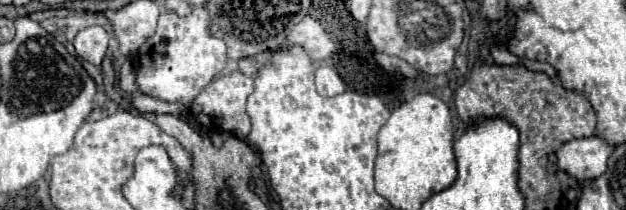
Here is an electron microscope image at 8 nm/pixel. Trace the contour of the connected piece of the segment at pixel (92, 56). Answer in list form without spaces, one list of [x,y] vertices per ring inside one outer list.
[[[86,27],[82,29],[76,37],[74,37],[74,47],[76,47],[76,53],[90,61],[92,65],[100,67],[106,51],[108,51],[108,41],[110,41],[110,35],[106,33],[104,27]]]

